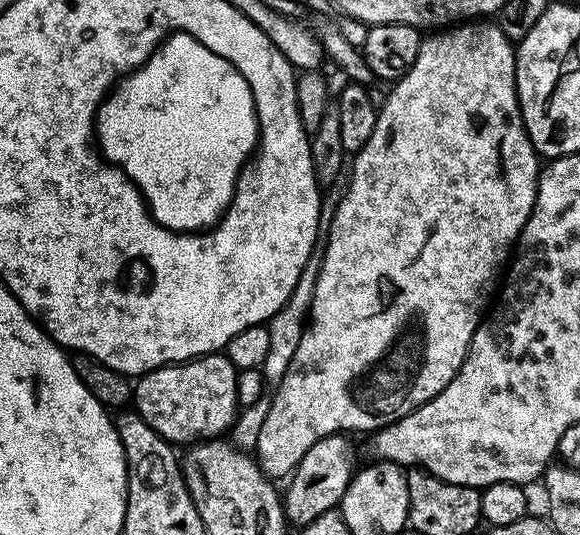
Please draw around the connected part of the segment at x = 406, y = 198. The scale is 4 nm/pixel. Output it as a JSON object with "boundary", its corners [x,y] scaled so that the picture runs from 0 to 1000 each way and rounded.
{"boundary":[[[802,39],[740,65],[745,65],[740,73],[738,67],[726,71],[724,97],[710,127],[693,146],[681,150],[678,163],[683,164],[667,172],[664,194],[648,217],[645,249],[638,249],[638,264],[631,264],[622,282],[612,284],[609,297],[614,299],[609,305],[605,299],[607,336],[566,424],[566,456],[552,484],[552,508],[521,637],[514,637],[507,675],[500,675],[493,697],[474,718],[471,731],[476,733],[471,738],[467,733],[459,787],[452,791],[452,809],[445,809],[438,837],[441,864],[471,899],[495,897],[524,849],[550,821],[607,806],[647,809],[657,798],[684,791],[709,768],[719,768],[757,731],[769,727],[769,720],[793,695],[795,682],[807,669],[807,652],[814,647],[814,632],[831,596],[828,572],[840,563],[848,542],[857,542],[855,520],[862,514],[862,497],[878,490],[917,387],[924,381],[924,336],[931,333],[934,305],[897,217],[897,191],[890,179],[890,88],[883,75],[848,39]]]}

